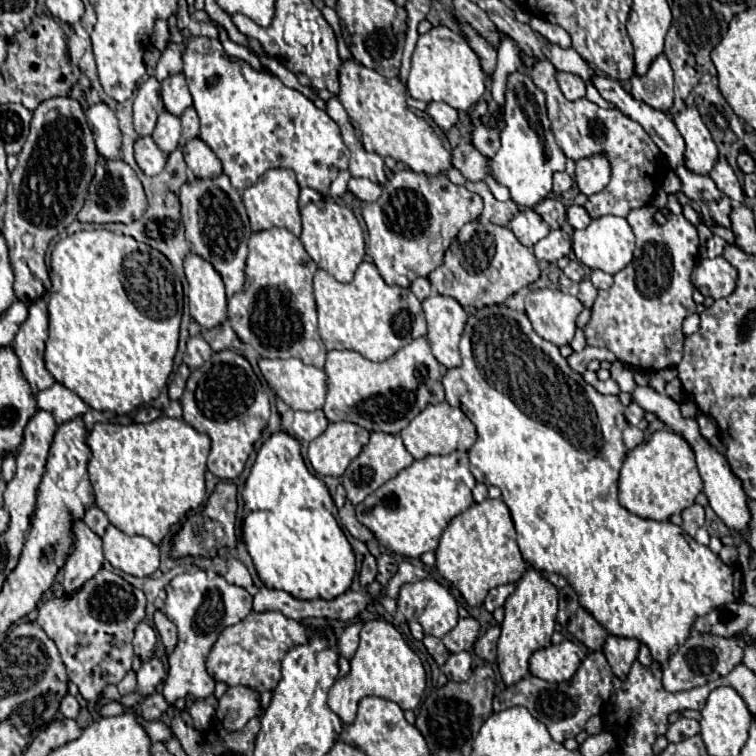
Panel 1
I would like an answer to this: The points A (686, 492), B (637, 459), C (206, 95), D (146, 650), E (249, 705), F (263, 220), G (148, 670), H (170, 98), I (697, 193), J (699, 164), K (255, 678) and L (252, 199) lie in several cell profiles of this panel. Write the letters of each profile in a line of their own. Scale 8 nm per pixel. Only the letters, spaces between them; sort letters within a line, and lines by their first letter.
A B
C
D
E
F L
G
H
I
J
K

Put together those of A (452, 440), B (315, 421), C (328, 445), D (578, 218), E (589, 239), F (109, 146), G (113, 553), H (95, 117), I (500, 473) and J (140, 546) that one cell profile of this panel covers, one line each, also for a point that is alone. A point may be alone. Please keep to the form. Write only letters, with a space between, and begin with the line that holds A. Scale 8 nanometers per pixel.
A
B
C
D
E
F H
G J
I

